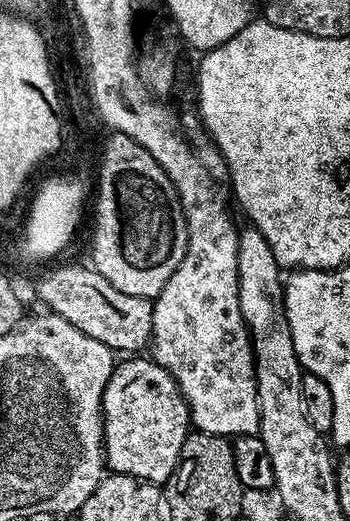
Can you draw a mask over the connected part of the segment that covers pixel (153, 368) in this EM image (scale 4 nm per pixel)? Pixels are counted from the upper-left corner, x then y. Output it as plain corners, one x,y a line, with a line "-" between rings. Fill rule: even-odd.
132,355
115,366
110,375
110,383
106,383
106,391
104,392
104,459
107,468
113,473
125,473
131,477
138,478
139,481
151,481
153,485
163,486
172,478
172,472
176,470
176,465
180,462
180,452
182,451
182,443
186,443
190,432
190,418
188,416
188,404
184,402
182,391
178,387
178,383
170,375
170,371
164,368
144,355

